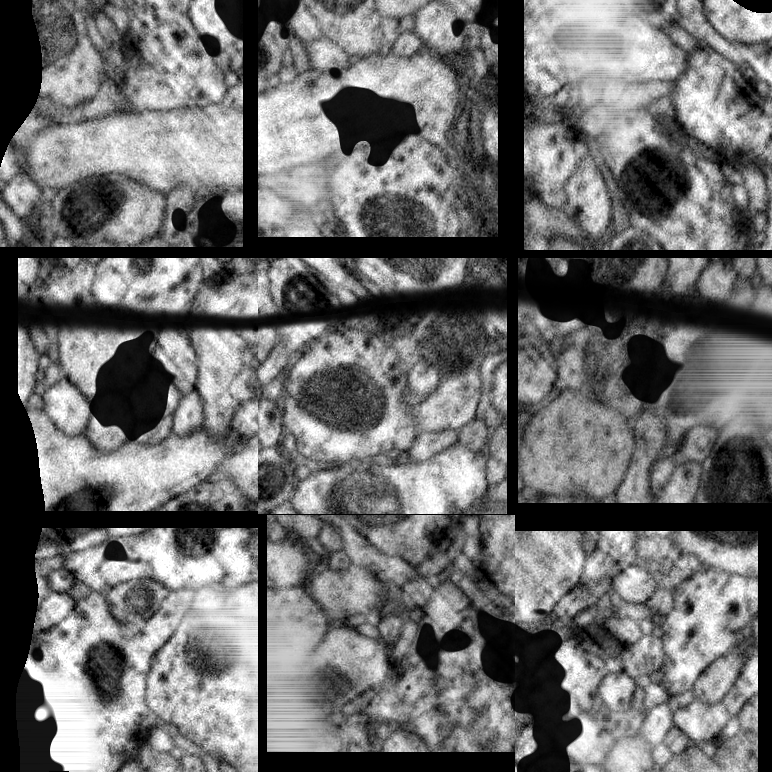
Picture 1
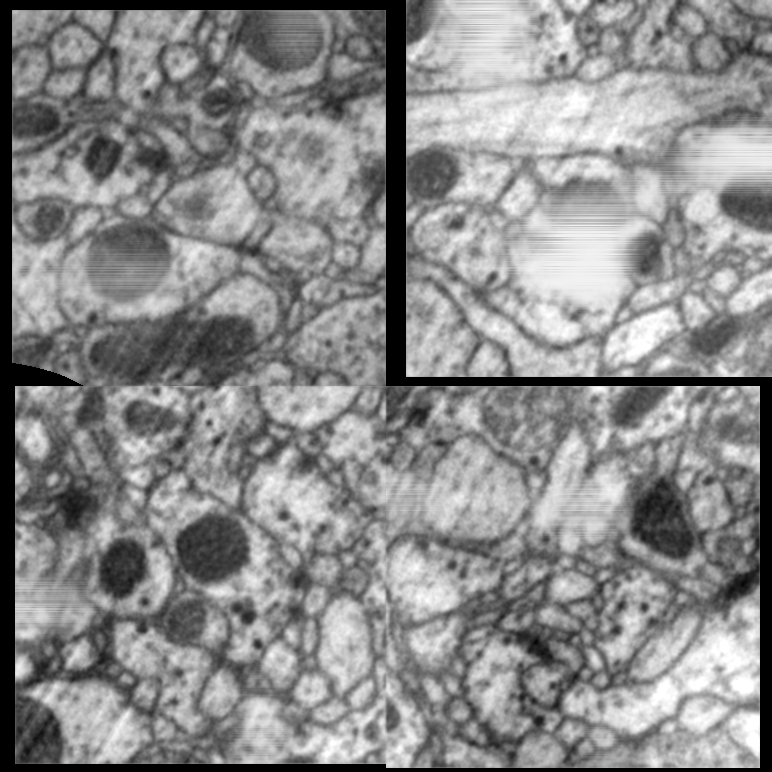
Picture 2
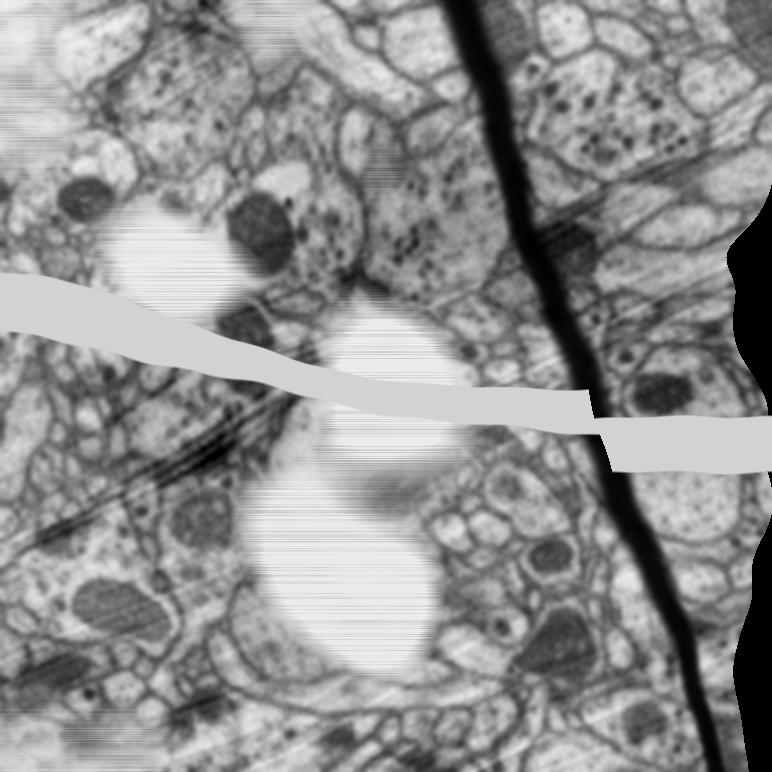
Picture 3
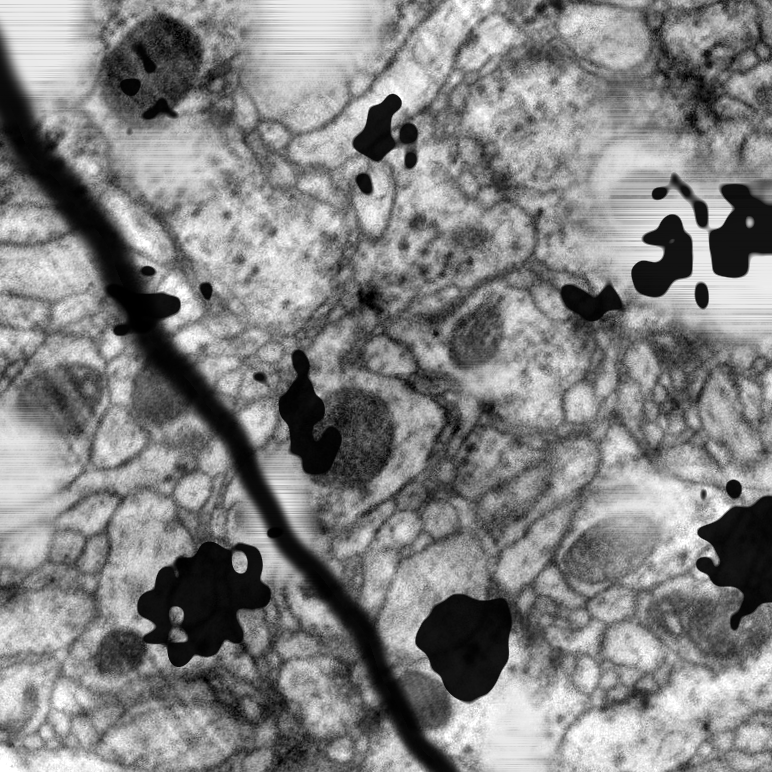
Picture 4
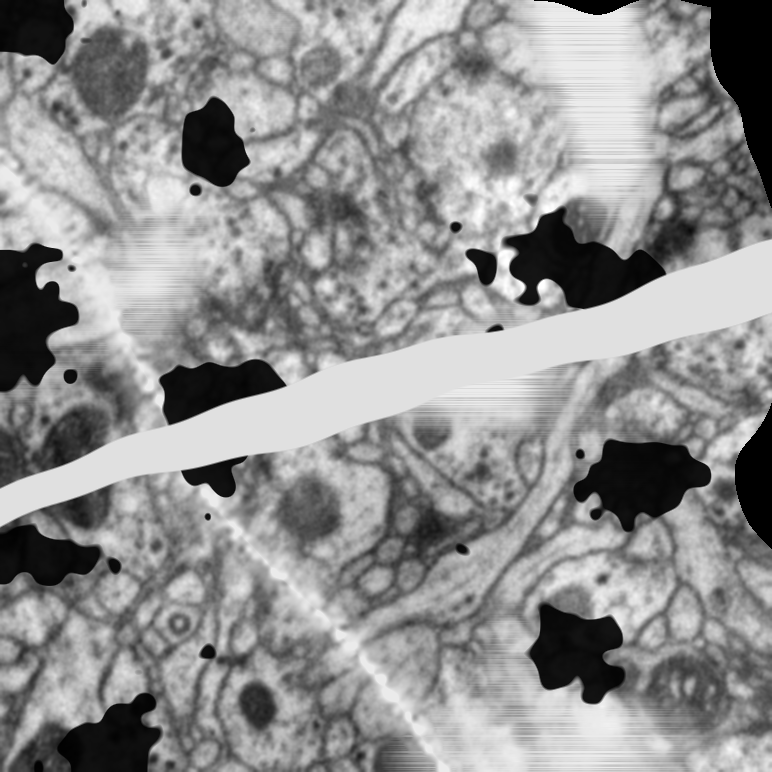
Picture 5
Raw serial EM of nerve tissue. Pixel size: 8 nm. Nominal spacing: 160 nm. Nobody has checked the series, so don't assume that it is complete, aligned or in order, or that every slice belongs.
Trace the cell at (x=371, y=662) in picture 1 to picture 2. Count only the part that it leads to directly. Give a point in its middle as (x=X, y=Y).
(x=243, y=314)

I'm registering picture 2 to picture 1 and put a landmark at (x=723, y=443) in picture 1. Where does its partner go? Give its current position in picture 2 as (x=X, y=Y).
(x=630, y=484)

